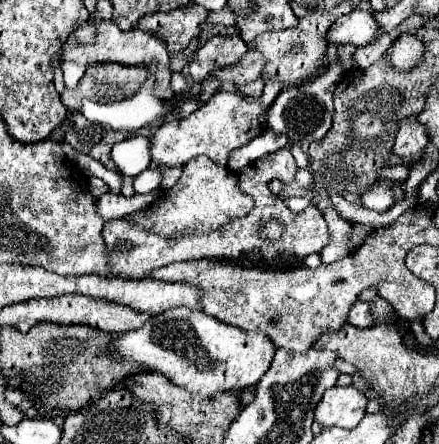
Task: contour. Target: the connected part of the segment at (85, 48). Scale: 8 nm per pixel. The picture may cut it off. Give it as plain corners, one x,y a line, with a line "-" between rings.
92,20
94,28
96,28
96,38
92,44
70,44
64,48
62,56
68,60
74,60
78,64
94,64
94,62
118,62
124,66
156,66
156,96
160,96
162,100
170,100
174,98
174,92
170,88
170,78
172,78
172,70
170,70
170,58
166,52
166,44
162,44
162,40
158,40
158,36
142,32
142,30
128,30
122,32
114,22
106,22
106,20

